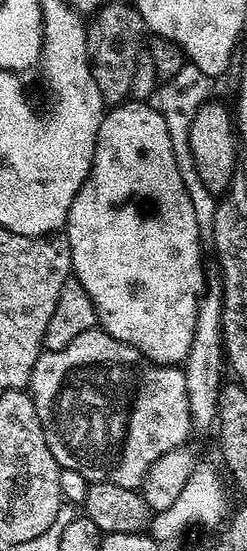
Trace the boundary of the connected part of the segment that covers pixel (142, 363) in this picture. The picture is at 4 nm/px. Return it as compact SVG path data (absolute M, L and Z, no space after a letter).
M99 328L82 332L82 336L76 336L74 340L70 340L70 344L66 344L66 348L44 350L34 364L30 393L34 400L34 408L38 408L38 420L42 424L42 432L46 436L46 444L54 456L54 460L65 471L80 473L89 483L109 482L110 484L118 484L118 488L130 488L139 491L143 487L144 478L148 475L148 470L154 462L162 456L166 456L166 452L185 445L189 441L188 433L193 433L194 430L183 369L179 365L157 366L149 362L143 354L139 354L130 344L114 340L114 336L110 336Z

